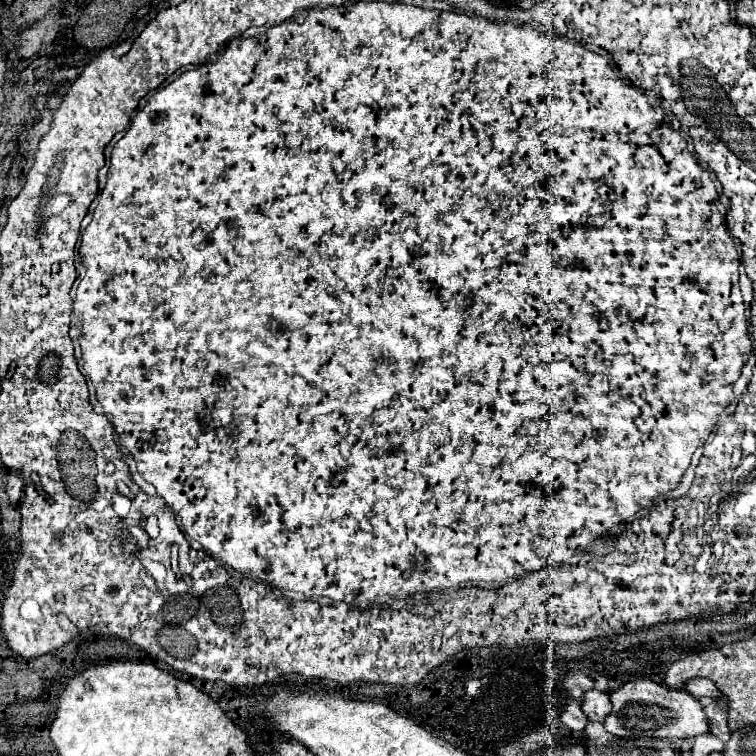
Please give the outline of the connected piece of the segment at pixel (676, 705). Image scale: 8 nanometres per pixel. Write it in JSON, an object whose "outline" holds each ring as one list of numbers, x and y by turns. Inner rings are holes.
{"outline":[[631,679,623,687,609,693,611,713,607,715,603,727,605,731,617,737,653,737,653,739,671,739,671,737,695,737,709,731,703,707,695,697,685,691,669,689,651,679]]}

